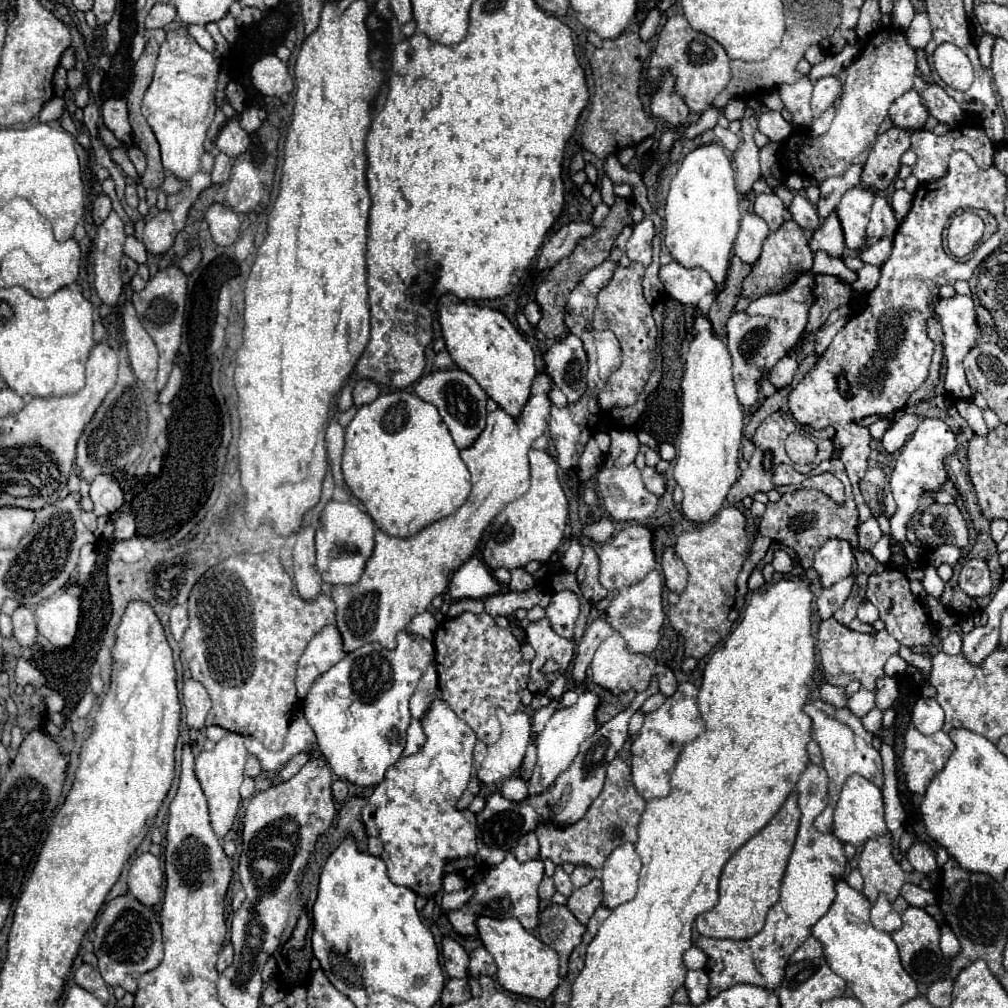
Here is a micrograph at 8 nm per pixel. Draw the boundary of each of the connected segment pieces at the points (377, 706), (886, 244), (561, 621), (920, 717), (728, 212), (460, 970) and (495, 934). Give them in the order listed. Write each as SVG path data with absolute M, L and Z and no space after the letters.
M401 631L397 635L397 649L393 649L393 651L381 647L379 643L367 643L367 645L347 653L339 663L335 663L327 673L323 673L311 685L307 699L305 699L303 715L309 721L311 729L317 733L319 749L339 779L347 779L361 787L379 785L383 781L387 767L393 765L401 757L403 747L405 747L405 731L411 721L409 699L421 677L417 669L403 671L403 667L401 667L403 661L399 663L399 657L409 655L411 641L413 641L413 637L407 635L405 631Z
M879 239L867 247L863 247L857 257L863 261L863 263L869 263L869 265L881 266L889 258L893 247L893 239Z
M557 591L545 607L553 631L565 639L573 639L573 625L579 617L579 597L573 591Z
M921 697L913 707L911 719L917 731L923 735L933 735L943 727L943 709L933 697Z
M717 141L695 147L685 155L677 175L671 179L671 189L665 203L665 247L683 267L703 267L717 283L717 289L723 289L731 247L739 231L739 217L739 193L729 155Z
M443 937L443 941L441 941L441 955L443 955L443 967L445 967L449 977L457 977L457 979L467 977L469 955L455 939Z
M479 917L475 925L479 931L479 939L483 941L485 949L493 955L497 965L497 981L503 989L525 997L547 999L555 991L555 987L560 985L562 979L559 974L557 953L551 947L547 947L539 937L525 931L516 918Z

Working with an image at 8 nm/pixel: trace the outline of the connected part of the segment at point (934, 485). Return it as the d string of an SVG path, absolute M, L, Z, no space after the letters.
M923 419L921 425L917 427L917 431L899 449L895 469L893 469L893 475L891 475L889 483L891 483L891 493L897 501L897 513L891 517L891 531L893 531L895 541L901 547L909 545L909 541L905 537L905 531L907 531L907 525L913 519L917 507L919 507L921 495L939 491L941 485L949 479L947 469L945 469L945 457L953 455L955 451L957 451L955 433L941 419Z

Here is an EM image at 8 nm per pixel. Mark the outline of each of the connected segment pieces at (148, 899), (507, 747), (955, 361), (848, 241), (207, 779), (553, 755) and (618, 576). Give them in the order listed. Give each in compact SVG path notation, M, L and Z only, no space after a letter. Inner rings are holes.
M141 853L133 859L127 875L129 893L139 903L153 907L161 899L161 885L164 881L162 864L155 855Z
M497 709L497 715L503 733L497 743L487 745L477 770L477 778L482 783L501 783L509 775L513 777L523 763L531 735L531 717L525 711L509 715L503 709Z
M955 295L951 299L939 299L935 305L935 315L939 317L943 325L943 345L945 345L945 359L947 359L947 373L945 373L945 390L957 399L969 399L971 397L971 388L968 386L965 371L963 370L963 359L969 353L969 349L981 339L981 327L977 325L977 311L975 303L971 297Z
M853 187L843 195L841 203L835 209L841 229L845 233L845 245L853 251L865 245L865 229L869 223L873 199L875 199L875 193L871 189Z
M229 733L225 739L221 739L215 749L211 751L199 751L197 753L197 765L195 765L195 773L197 779L201 781L201 787L205 791L207 803L209 803L209 815L211 815L211 827L217 833L217 837L223 837L229 833L229 829L233 827L233 821L241 803L241 795L239 795L239 785L243 783L245 775L245 761L247 761L247 751L243 745L243 737L237 733Z
M583 691L575 705L555 711L555 715L549 719L549 723L545 725L545 729L541 731L539 741L537 741L537 765L529 779L529 795L539 795L539 793L547 791L547 787L551 787L551 783L557 779L557 775L563 773L565 769L569 769L571 761L579 753L579 745L587 737L591 737L597 729L597 721L595 721L597 705L599 705L599 697L591 691Z
M629 525L625 529L621 529L615 537L611 537L601 553L601 573L599 573L599 581L605 589L621 589L621 587L629 587L631 583L637 583L639 579L643 579L643 575L647 575L647 571L653 571L657 567L655 561L655 549L653 549L653 529L647 525Z

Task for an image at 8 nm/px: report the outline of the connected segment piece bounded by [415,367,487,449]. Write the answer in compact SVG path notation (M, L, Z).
M457 367L429 373L417 381L415 393L439 409L439 415L443 417L445 425L449 427L449 433L459 449L473 445L473 441L479 437L479 433L485 427L487 393L481 389L481 385L469 373L465 373Z

